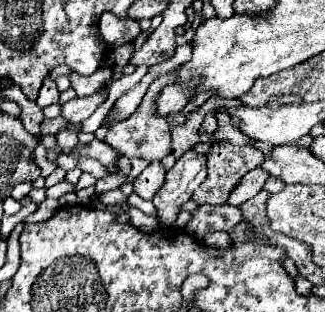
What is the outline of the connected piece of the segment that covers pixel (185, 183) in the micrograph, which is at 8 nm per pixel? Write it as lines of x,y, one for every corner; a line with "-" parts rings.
187,151
181,159
177,159
175,167
167,171
165,185
153,197
153,205
157,209
157,219
165,229
173,227
173,223
181,211
181,205
187,203
191,199
193,191
205,181
205,175
207,175
205,163
207,163
205,155

